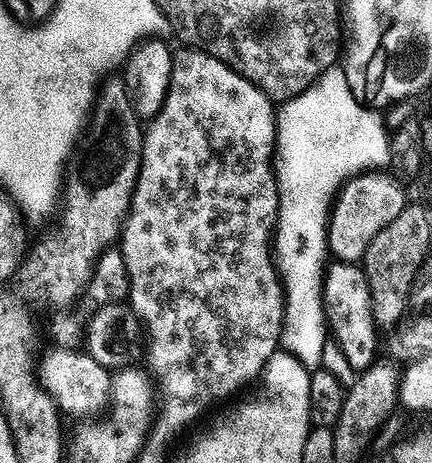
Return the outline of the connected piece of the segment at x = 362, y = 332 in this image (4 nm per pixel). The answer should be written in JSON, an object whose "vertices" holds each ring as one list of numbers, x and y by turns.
{"vertices":[[334,262,325,273,325,317,332,338,341,347,355,372,368,371,377,361,377,334,379,328,373,319,371,289,360,266]]}

